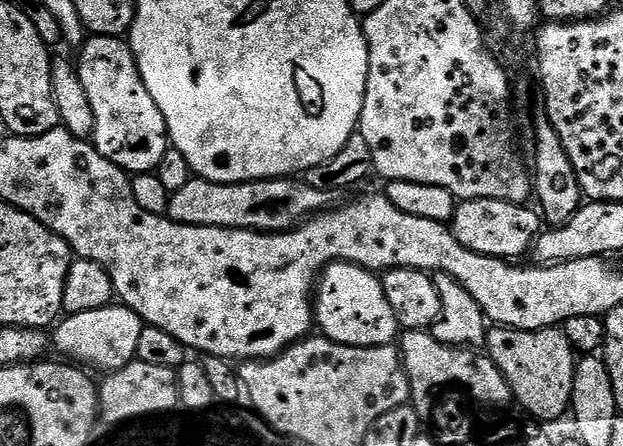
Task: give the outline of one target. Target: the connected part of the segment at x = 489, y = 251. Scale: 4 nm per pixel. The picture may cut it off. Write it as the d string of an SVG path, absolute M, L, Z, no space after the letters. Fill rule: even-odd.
M465 199L457 202L450 226L456 240L466 249L491 259L516 261L519 255L533 250L536 237L542 230L541 216L530 208L523 203L501 199Z

